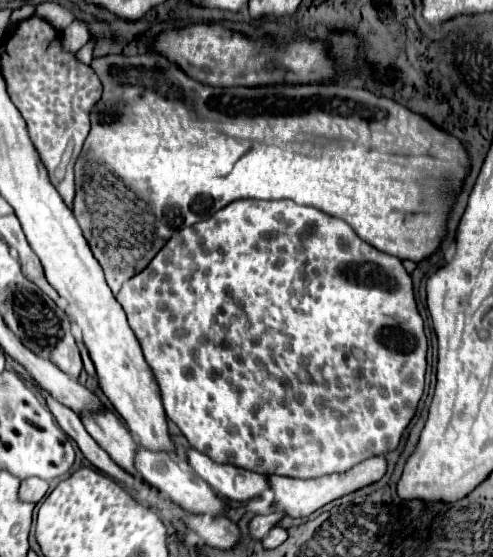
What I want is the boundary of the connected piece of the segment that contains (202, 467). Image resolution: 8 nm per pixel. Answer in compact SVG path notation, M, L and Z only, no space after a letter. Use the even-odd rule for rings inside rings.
M194 447L186 451L190 467L212 487L212 491L228 501L248 501L268 489L266 475L238 469L234 465L220 465Z

